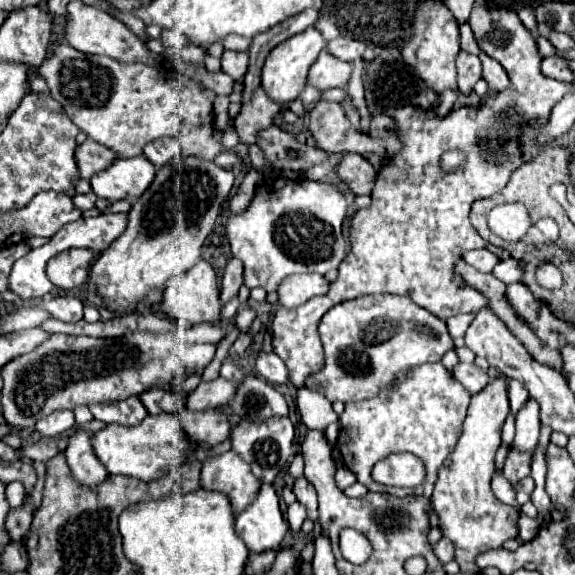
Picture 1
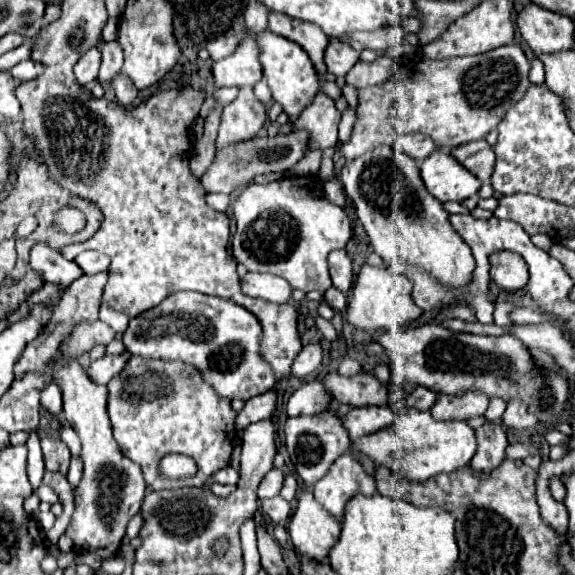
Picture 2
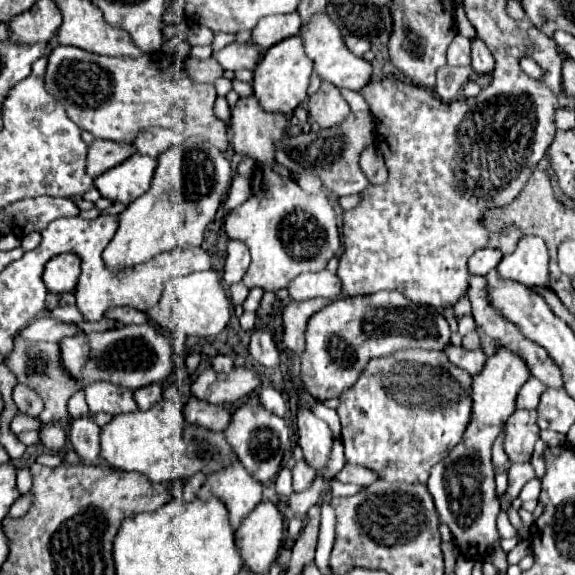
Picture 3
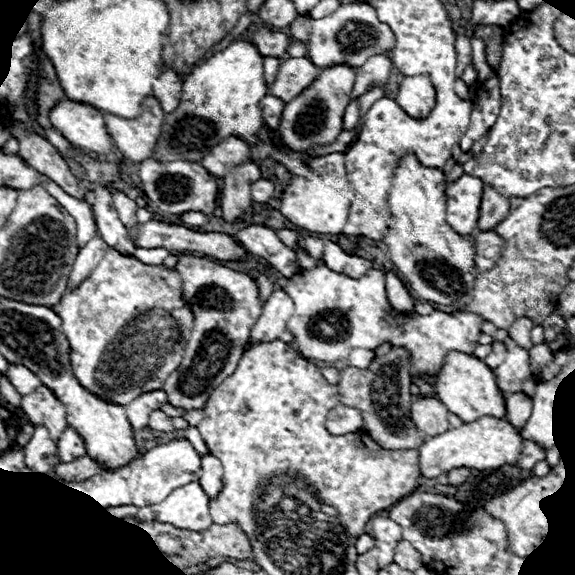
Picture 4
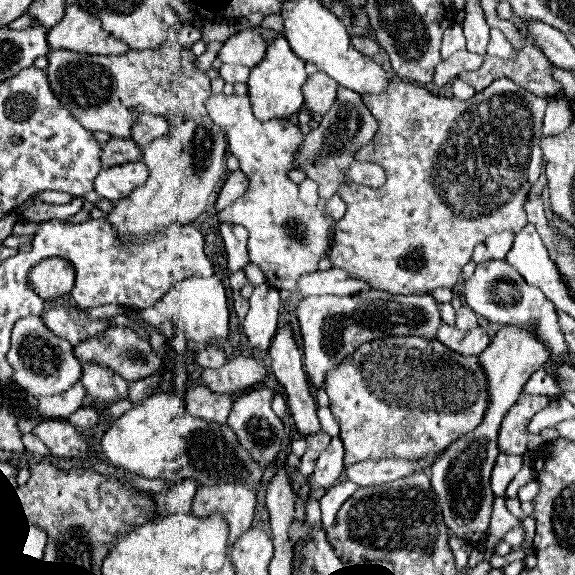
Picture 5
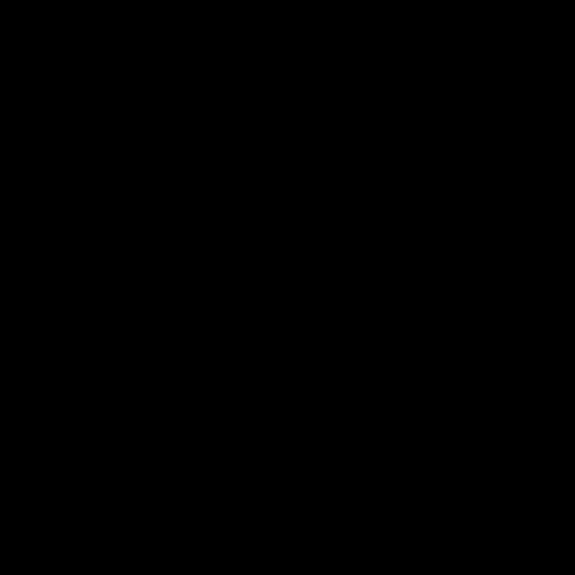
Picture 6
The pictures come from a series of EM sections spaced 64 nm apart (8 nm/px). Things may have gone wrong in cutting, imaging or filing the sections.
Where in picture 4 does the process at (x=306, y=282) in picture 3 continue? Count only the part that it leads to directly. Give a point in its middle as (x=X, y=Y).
(x=271, y=321)

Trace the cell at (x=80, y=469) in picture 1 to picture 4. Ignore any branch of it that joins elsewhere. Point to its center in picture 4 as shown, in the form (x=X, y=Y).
(x=275, y=44)

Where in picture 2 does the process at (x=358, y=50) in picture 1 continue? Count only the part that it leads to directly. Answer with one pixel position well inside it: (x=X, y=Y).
(x=225, y=45)

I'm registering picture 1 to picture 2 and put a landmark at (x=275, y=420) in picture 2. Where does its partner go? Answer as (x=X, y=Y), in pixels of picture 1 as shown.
(x=299, y=420)

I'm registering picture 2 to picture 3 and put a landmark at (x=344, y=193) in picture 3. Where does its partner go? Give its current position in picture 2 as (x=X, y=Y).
(x=230, y=193)

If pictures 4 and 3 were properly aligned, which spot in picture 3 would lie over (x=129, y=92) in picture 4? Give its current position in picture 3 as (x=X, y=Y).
(x=202, y=524)

